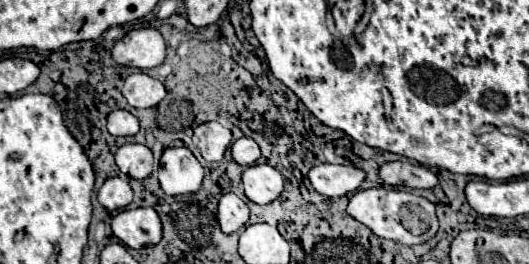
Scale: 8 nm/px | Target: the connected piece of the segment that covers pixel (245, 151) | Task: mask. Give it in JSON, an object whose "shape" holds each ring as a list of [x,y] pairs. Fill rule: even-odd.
{"shape":[[[241,137],[241,139],[233,141],[231,153],[233,153],[233,159],[235,159],[241,167],[249,167],[249,165],[253,165],[253,163],[261,157],[259,145],[257,145],[251,137]]]}

